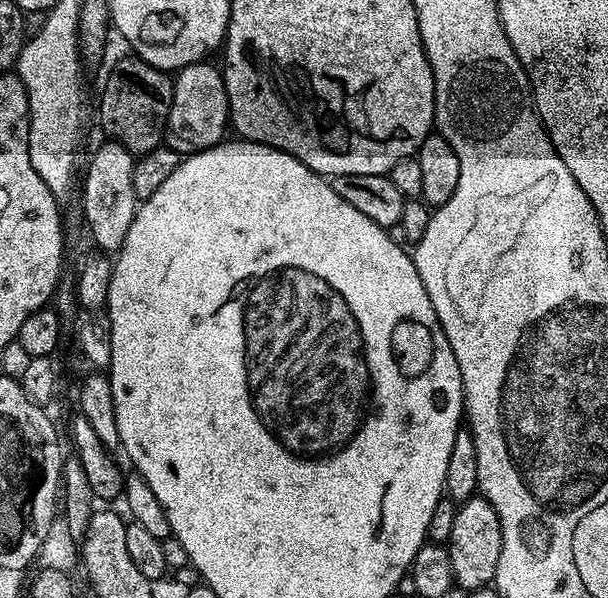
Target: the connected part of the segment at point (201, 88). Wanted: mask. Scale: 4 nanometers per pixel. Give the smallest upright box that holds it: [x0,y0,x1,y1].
[164,61,230,155]

